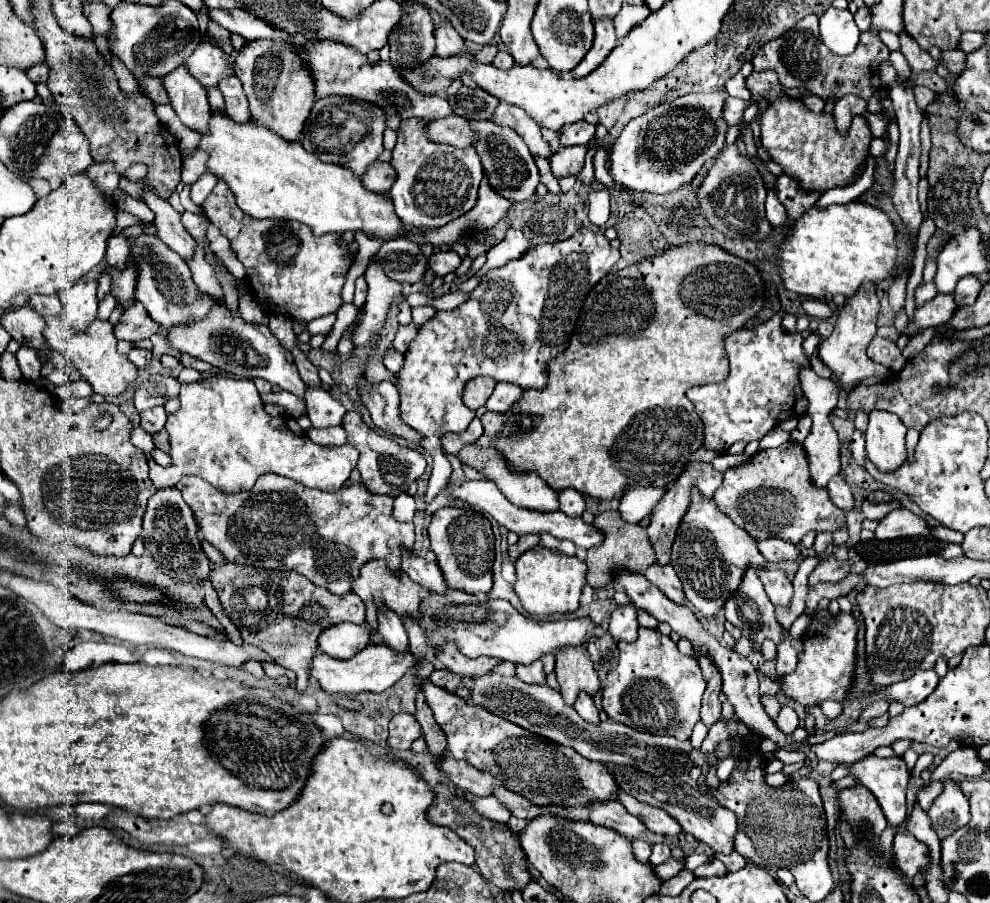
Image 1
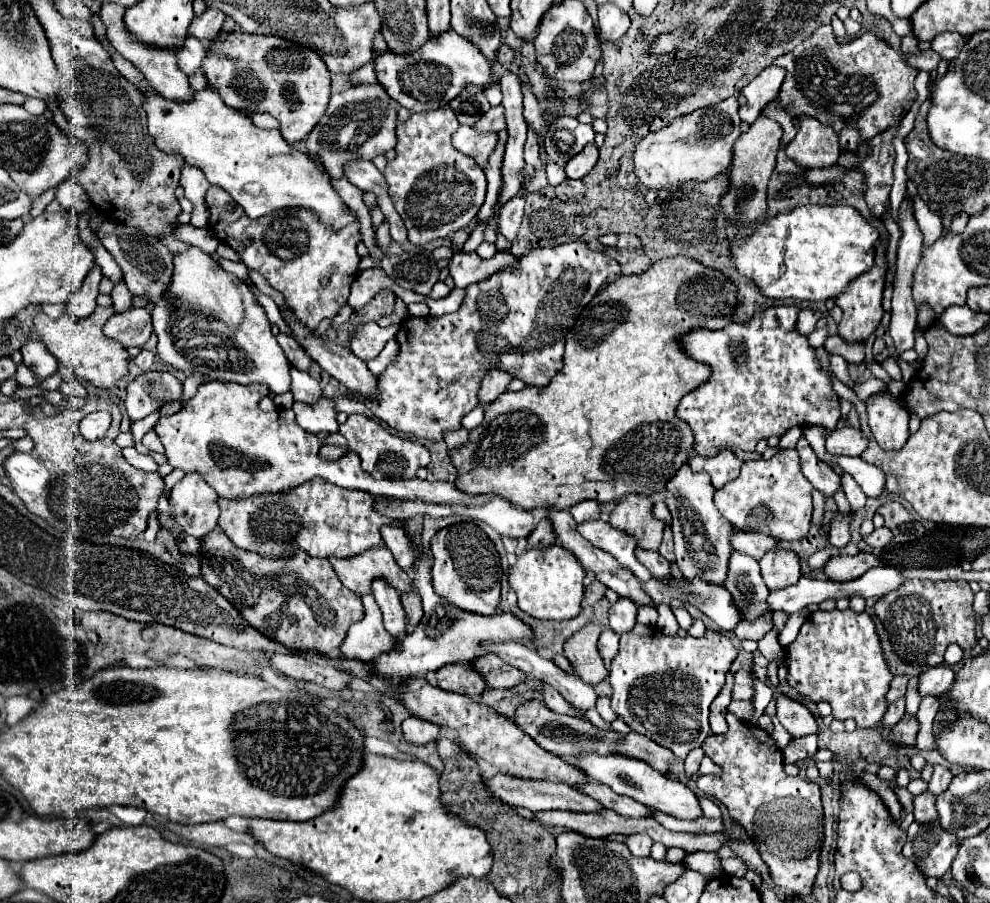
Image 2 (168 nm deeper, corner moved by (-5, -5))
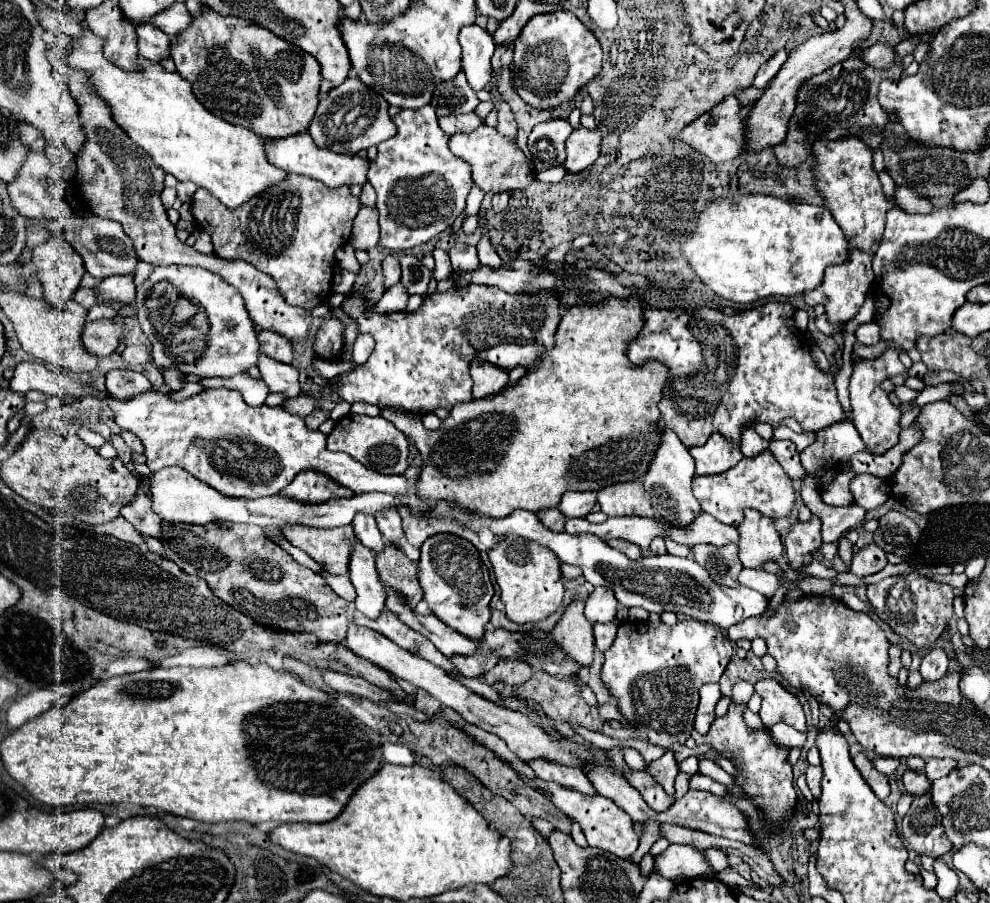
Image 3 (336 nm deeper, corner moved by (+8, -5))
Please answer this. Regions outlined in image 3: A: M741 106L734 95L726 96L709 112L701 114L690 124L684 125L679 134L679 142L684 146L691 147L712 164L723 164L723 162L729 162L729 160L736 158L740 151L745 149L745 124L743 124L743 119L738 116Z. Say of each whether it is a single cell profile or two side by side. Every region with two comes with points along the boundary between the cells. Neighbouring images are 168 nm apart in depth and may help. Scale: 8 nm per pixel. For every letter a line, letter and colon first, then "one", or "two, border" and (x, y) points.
A: one

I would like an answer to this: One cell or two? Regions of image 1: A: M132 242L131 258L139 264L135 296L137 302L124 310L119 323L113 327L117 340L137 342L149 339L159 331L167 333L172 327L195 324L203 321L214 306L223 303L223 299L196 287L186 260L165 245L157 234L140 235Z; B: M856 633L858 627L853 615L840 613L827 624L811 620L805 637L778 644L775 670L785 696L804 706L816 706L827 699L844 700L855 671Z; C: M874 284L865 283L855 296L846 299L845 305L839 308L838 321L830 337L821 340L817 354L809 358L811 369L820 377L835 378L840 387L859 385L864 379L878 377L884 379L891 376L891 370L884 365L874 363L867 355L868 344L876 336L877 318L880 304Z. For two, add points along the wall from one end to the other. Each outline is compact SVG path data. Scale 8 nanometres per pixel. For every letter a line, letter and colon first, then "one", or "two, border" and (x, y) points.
A: two, border (137, 302), (144, 307), (160, 330)
B: two, border (802, 639), (803, 649), (799, 653), (795, 669), (780, 678)
C: two, border (817, 353), (817, 357), (831, 372), (833, 377)

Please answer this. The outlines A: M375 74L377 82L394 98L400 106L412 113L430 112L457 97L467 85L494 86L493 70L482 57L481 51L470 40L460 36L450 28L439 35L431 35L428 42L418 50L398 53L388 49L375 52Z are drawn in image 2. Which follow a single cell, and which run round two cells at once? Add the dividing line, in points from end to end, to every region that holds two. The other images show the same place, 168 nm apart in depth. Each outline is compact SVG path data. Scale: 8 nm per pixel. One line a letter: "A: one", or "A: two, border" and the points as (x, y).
A: one

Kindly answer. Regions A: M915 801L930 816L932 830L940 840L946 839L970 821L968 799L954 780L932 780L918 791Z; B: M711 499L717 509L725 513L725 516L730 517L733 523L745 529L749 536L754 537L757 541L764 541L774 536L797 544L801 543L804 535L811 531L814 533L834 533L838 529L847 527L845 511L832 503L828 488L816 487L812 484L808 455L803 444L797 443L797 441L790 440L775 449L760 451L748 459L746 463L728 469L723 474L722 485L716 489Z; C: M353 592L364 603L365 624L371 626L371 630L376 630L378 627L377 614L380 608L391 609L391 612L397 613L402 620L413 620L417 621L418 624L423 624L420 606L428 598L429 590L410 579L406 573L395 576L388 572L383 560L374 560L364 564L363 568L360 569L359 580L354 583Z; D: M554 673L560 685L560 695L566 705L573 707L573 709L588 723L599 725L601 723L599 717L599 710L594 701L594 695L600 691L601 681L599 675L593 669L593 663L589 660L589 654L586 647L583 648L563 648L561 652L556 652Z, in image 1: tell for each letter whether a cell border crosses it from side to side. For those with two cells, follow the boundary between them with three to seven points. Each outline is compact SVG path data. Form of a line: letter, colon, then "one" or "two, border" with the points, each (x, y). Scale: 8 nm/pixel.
A: two, border (943, 782), (941, 792), (931, 803), (927, 812)
B: one
C: one
D: two, border (592, 697), (583, 691), (575, 699), (573, 706)

